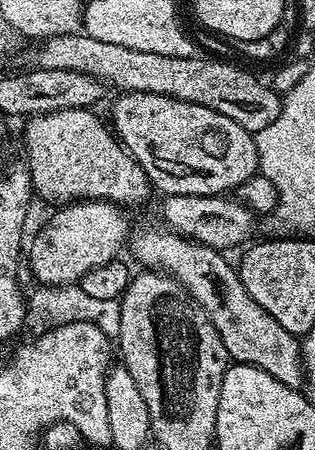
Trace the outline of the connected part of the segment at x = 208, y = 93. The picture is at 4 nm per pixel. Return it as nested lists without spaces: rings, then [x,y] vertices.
[[[82,31],[46,38],[35,53],[34,64],[53,71],[81,71],[109,84],[115,91],[124,93],[152,93],[181,99],[185,103],[197,103],[213,111],[221,111],[252,135],[265,131],[273,119],[283,110],[280,94],[270,84],[258,81],[247,69],[231,61],[218,61],[215,57],[174,57],[153,55],[153,51],[133,51],[133,47],[121,47],[118,43],[105,43],[93,39]]]

